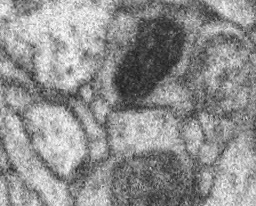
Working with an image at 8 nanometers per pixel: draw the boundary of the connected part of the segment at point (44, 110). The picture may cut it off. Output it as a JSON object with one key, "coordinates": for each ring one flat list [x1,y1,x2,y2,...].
{"coordinates":[[48,101,32,102,20,114,24,129,41,162,55,177,71,183,76,169,82,162,89,162,87,135,78,118,63,104]]}

